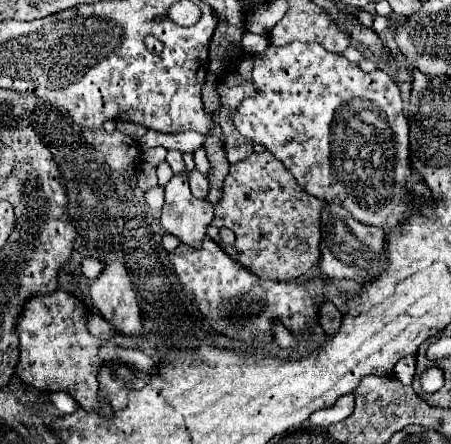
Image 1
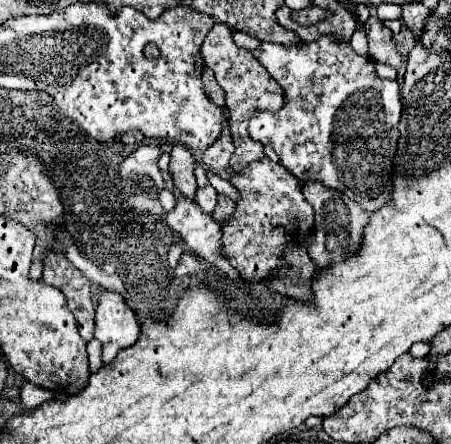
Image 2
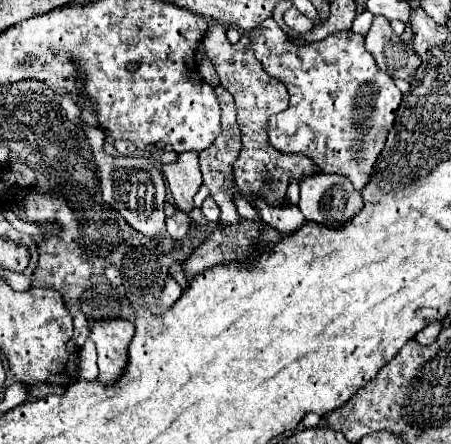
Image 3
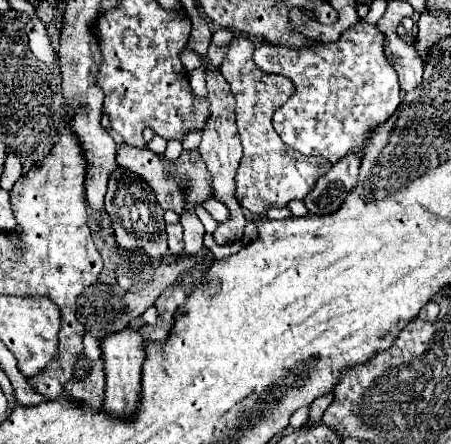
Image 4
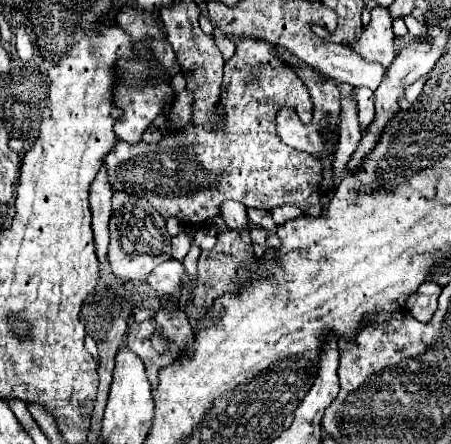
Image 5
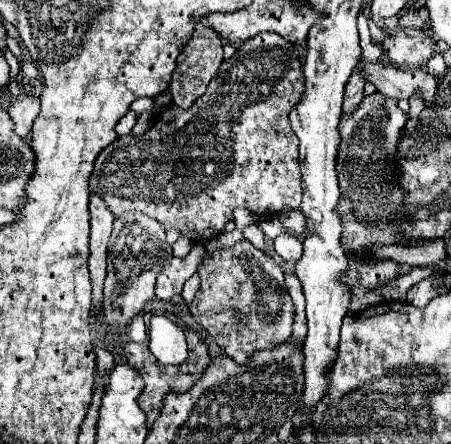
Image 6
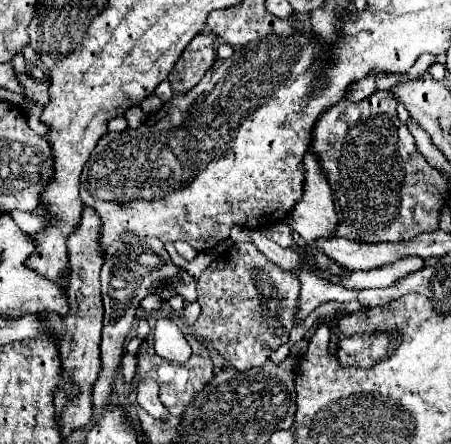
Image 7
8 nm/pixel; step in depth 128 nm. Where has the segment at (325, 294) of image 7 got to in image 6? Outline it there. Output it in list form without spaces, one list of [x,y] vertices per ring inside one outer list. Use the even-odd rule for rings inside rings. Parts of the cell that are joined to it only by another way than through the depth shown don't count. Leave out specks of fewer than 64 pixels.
[[[280,234],[274,240],[274,248],[286,262],[292,262],[292,264],[296,264],[296,260],[302,256],[302,244],[292,234]]]

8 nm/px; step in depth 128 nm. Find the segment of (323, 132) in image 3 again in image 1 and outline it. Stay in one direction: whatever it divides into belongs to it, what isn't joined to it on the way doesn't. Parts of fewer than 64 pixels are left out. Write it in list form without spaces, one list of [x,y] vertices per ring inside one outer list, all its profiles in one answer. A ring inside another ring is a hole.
[[[292,42],[288,46],[276,48],[276,46],[268,46],[268,50],[260,56],[254,56],[254,84],[258,88],[258,94],[254,98],[248,98],[244,102],[238,104],[236,112],[232,114],[232,120],[236,124],[236,128],[240,130],[240,134],[248,140],[252,140],[254,144],[264,144],[290,172],[292,176],[298,180],[298,184],[312,196],[318,196],[322,200],[332,200],[338,204],[344,204],[348,208],[348,212],[358,218],[364,224],[372,224],[378,228],[396,228],[406,216],[408,216],[408,208],[410,208],[410,192],[416,192],[418,196],[428,196],[430,190],[422,184],[422,180],[418,176],[414,176],[410,172],[410,162],[408,162],[408,122],[404,118],[402,112],[402,98],[400,98],[400,88],[396,84],[396,80],[392,76],[384,76],[380,70],[376,72],[364,72],[358,68],[358,64],[346,60],[342,54],[332,54],[328,52],[324,46],[314,44],[314,42]]]

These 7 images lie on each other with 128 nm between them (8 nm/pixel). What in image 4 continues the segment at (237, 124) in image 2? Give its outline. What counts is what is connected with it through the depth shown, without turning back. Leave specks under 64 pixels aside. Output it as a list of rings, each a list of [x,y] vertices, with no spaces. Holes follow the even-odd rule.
[[[236,36],[230,42],[230,52],[220,66],[220,72],[236,98],[236,124],[244,146],[244,156],[236,172],[234,196],[246,210],[264,216],[270,208],[282,208],[290,200],[304,200],[304,196],[308,196],[308,192],[314,188],[316,180],[324,176],[332,164],[320,156],[304,156],[288,148],[276,136],[276,130],[272,128],[272,114],[292,96],[294,84],[288,82],[286,76],[268,74],[256,68],[256,62],[252,60],[254,48],[256,44],[248,36]]]

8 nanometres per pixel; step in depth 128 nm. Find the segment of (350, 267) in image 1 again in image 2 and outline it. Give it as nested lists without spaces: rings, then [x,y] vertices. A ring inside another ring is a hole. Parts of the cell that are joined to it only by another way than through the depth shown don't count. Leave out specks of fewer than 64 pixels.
[[[304,182],[302,192],[314,208],[316,238],[308,246],[308,254],[316,262],[316,266],[324,268],[330,262],[340,262],[344,260],[344,256],[354,254],[360,246],[362,230],[368,224],[368,214],[360,208],[360,204],[356,204],[356,200],[348,200],[348,196],[342,196],[342,192],[336,192],[336,188],[328,188],[320,182]]]

